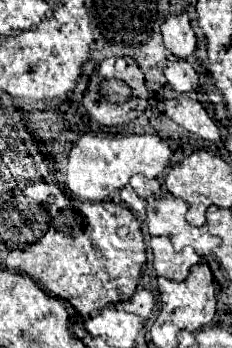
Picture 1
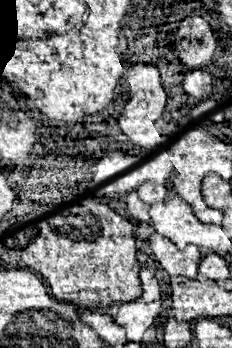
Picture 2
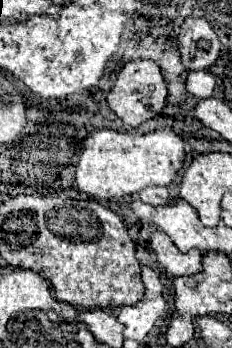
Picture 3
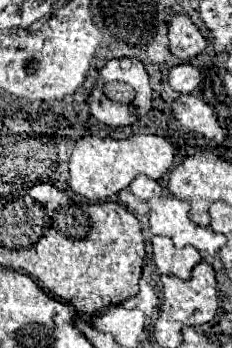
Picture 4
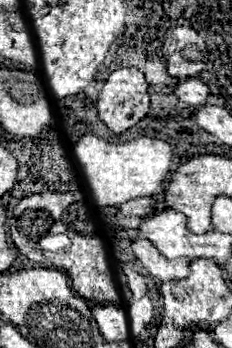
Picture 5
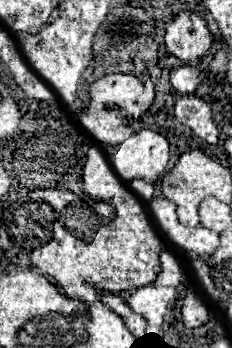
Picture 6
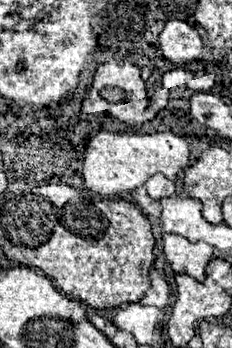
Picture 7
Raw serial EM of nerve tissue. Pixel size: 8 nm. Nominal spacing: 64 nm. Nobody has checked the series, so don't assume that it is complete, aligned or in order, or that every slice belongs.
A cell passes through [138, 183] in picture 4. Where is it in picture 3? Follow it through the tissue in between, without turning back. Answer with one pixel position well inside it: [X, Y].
[157, 196]

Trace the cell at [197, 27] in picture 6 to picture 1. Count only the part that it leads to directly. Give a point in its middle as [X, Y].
[180, 40]

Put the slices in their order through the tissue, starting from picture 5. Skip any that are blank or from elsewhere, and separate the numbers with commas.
5, 3, 2, 6, 7, 4, 1

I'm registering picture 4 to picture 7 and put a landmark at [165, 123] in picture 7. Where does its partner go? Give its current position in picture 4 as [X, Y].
[154, 125]

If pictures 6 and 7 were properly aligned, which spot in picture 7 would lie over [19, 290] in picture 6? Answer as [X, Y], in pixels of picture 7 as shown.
[20, 286]

